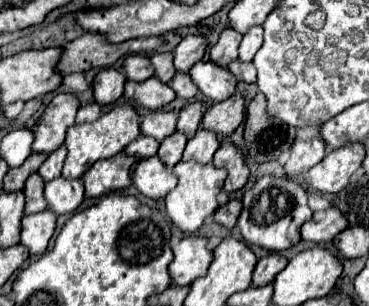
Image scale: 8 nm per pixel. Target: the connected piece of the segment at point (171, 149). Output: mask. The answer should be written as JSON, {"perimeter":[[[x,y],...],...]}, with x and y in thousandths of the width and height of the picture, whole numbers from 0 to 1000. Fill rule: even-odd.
{"perimeter":[[[469,431],[463,444],[453,444],[453,451],[436,464],[425,510],[431,510],[458,549],[469,549],[469,542],[491,523],[491,503],[496,503],[501,471],[507,471],[507,451],[501,451],[491,431]]]}

